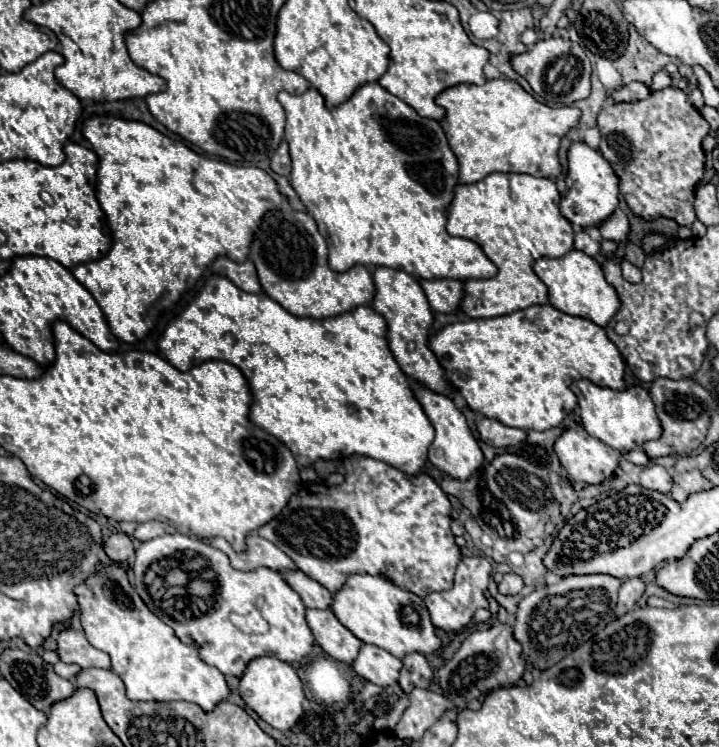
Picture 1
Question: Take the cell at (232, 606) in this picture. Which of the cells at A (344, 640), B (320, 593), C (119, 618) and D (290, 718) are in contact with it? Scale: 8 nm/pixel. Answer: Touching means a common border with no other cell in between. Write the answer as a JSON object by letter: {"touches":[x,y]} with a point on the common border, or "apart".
{"A":{"touches":[309,626]},"B":{"touches":[293,589]},"C":{"touches":[176,634]},"D":{"touches":[267,656]}}

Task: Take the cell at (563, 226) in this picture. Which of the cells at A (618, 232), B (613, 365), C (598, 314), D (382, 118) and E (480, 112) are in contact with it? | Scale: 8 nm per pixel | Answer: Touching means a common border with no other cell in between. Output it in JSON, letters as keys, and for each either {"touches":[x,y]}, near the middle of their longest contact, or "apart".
{"A":"apart","B":{"touches":[507,314]},"C":{"touches":[540,278]},"D":{"touches":[469,240]},"E":{"touches":[509,172]}}

